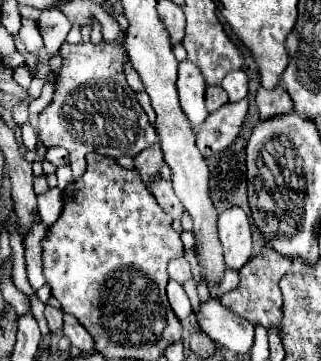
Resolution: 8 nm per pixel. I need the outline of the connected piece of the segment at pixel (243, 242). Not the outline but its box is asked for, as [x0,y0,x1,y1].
[217,208,251,270]

